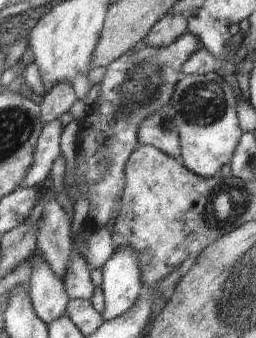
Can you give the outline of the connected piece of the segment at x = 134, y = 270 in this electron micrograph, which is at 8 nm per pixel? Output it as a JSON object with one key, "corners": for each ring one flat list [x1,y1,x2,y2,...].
{"corners":[[129,248,115,252,102,267,104,321,126,314,143,293,136,253]]}

